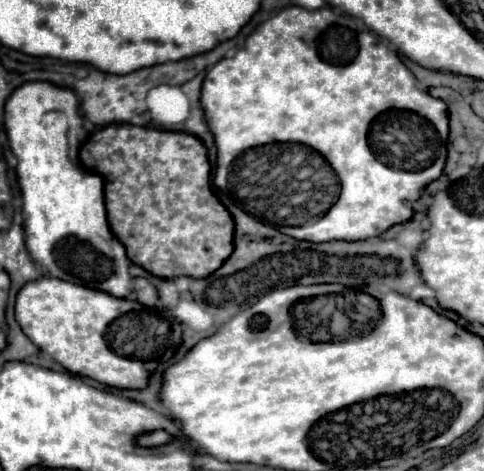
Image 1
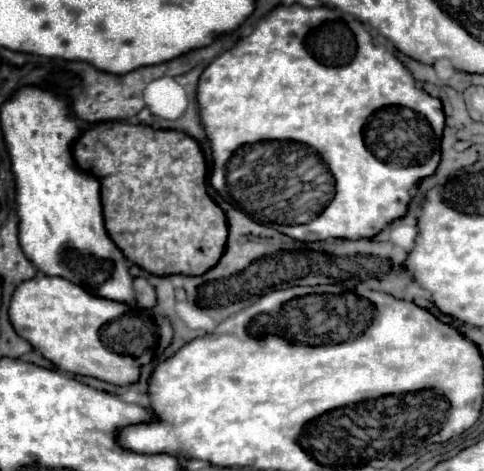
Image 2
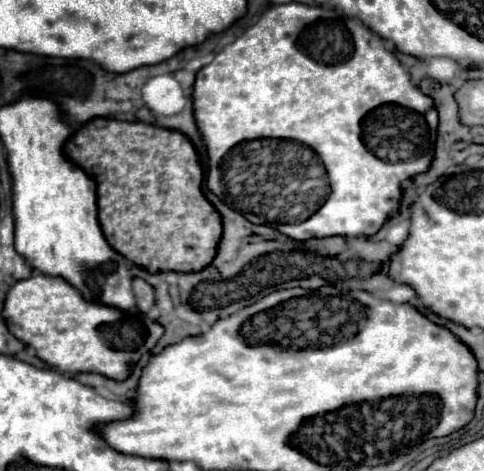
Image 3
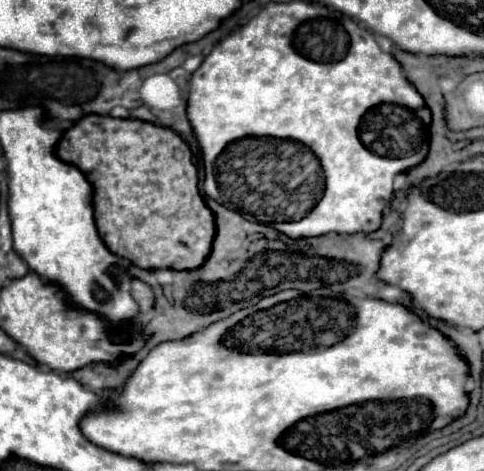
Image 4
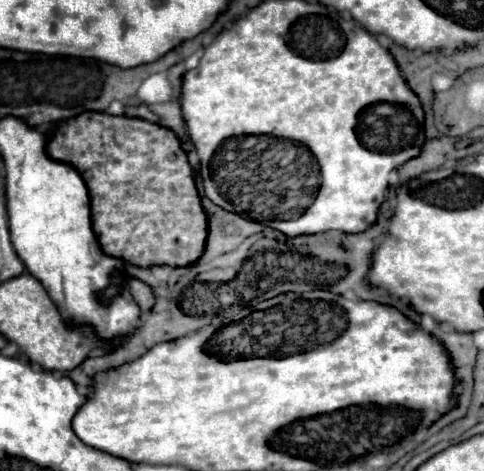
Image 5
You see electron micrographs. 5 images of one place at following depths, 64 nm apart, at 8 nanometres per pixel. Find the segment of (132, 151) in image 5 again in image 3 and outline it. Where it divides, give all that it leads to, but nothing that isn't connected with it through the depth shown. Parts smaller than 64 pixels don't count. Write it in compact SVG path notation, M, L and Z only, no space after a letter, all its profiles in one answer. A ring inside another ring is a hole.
M92 118L90 122L86 122L80 130L76 130L64 144L64 154L68 156L68 160L72 160L78 166L86 166L86 174L96 182L98 190L98 220L104 232L104 238L108 240L108 244L122 254L124 258L132 260L136 266L148 270L148 272L164 272L164 270L174 270L174 272L198 272L202 270L206 264L212 262L212 252L216 254L220 236L222 236L222 222L220 222L220 214L216 212L216 208L204 198L202 194L202 168L196 156L196 150L192 146L192 142L176 130L168 130L168 128L158 128L154 124L146 124L146 122L124 122L124 120L114 120L114 118Z

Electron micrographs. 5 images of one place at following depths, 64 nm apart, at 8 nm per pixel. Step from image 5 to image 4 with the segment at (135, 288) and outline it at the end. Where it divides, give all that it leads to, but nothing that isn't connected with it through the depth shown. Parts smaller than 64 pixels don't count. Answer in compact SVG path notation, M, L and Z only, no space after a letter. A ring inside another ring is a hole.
M136 278L132 280L132 296L140 306L140 312L148 312L154 306L154 292L142 280L136 280Z

